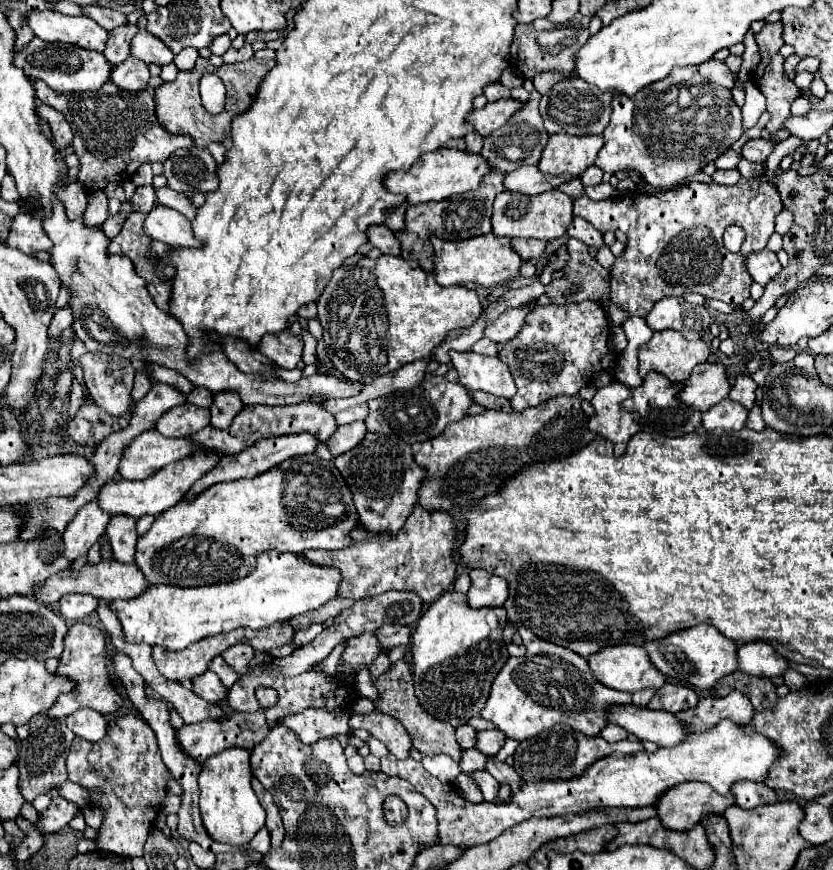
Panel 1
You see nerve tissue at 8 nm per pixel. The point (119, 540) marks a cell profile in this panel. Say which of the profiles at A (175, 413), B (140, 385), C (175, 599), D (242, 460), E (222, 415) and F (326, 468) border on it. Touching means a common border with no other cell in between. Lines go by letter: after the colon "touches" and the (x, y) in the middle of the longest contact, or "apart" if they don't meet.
A: apart
B: apart
C: apart
D: apart
E: apart
F: touches (135, 550)

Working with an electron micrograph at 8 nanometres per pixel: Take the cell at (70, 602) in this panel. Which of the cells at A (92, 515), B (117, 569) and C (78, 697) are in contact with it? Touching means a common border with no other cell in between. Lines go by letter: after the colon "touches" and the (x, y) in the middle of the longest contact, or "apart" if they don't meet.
A: apart
B: touches (77, 592)
C: touches (77, 621)

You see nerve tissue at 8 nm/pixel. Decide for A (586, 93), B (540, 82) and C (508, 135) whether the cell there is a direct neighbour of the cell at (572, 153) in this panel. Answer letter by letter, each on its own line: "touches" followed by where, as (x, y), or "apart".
A: touches (575, 135)
B: apart
C: touches (542, 150)

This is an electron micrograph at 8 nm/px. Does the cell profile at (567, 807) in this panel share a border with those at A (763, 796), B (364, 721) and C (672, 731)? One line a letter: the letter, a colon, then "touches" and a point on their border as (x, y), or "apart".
A: touches (745, 780)
B: touches (399, 758)
C: touches (676, 744)

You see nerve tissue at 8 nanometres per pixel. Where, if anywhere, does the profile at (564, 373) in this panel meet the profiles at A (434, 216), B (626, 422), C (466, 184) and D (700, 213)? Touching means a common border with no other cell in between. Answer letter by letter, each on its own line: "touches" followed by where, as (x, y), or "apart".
A: apart
B: touches (620, 382)
C: apart
D: touches (636, 316)

